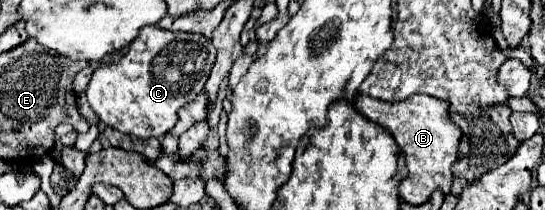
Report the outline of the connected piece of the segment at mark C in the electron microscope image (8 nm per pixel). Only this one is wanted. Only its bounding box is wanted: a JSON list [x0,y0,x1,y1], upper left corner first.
[87,25,215,139]

